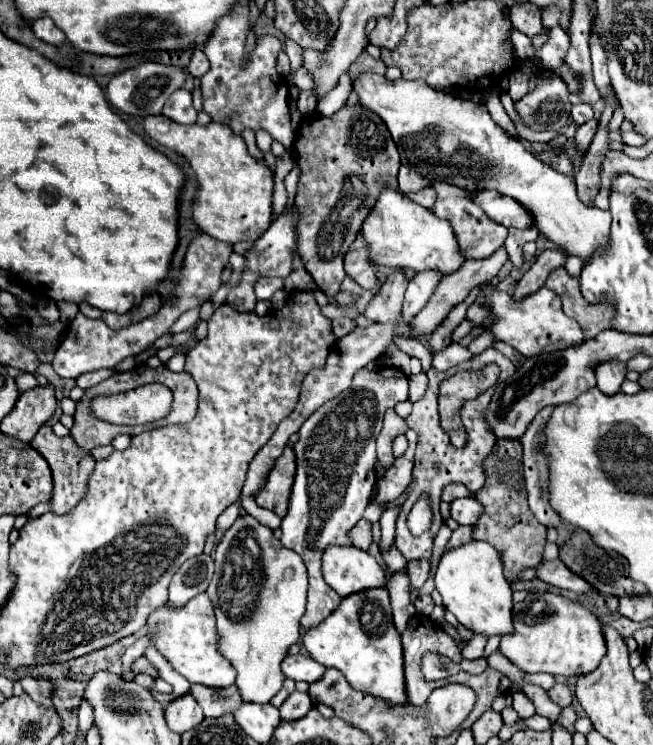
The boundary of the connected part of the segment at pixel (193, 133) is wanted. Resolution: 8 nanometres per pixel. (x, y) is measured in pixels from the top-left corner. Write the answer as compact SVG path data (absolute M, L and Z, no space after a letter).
M158 114L158 116L148 116L144 120L144 130L160 146L178 152L180 156L184 156L190 162L190 166L196 174L196 182L198 182L196 198L192 204L192 214L194 214L194 222L206 234L210 234L216 240L236 244L236 242L244 242L244 240L256 240L266 232L266 228L272 222L272 190L274 190L272 172L266 166L266 162L258 162L248 154L246 142L242 140L242 136L236 136L232 132L232 128L228 128L228 124L210 122L206 126L200 126L200 124L186 126L186 124L172 122L170 118Z

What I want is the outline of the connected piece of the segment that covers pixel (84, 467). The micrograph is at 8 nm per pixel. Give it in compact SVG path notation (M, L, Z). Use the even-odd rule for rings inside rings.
M44 424L38 434L32 440L32 448L36 448L46 462L50 464L52 476L54 476L54 490L52 490L52 498L50 498L50 512L52 514L66 514L70 512L80 498L84 498L84 492L88 490L88 478L94 470L94 458L90 456L90 452L84 452L80 448L76 448L76 442L70 436L56 436L52 432L52 428L48 424Z

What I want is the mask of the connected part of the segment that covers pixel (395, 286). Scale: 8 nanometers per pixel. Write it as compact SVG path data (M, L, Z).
M396 270L386 278L386 284L374 294L374 300L366 308L366 318L374 322L390 322L398 328L400 336L410 334L410 324L402 318L402 300L408 286L404 270Z

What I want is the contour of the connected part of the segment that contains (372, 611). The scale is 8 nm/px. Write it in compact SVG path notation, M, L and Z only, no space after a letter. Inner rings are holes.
M388 578L384 586L368 588L342 598L338 608L326 620L304 634L304 646L322 666L338 668L356 690L380 696L388 700L388 704L408 702L404 692L402 644L392 624Z

